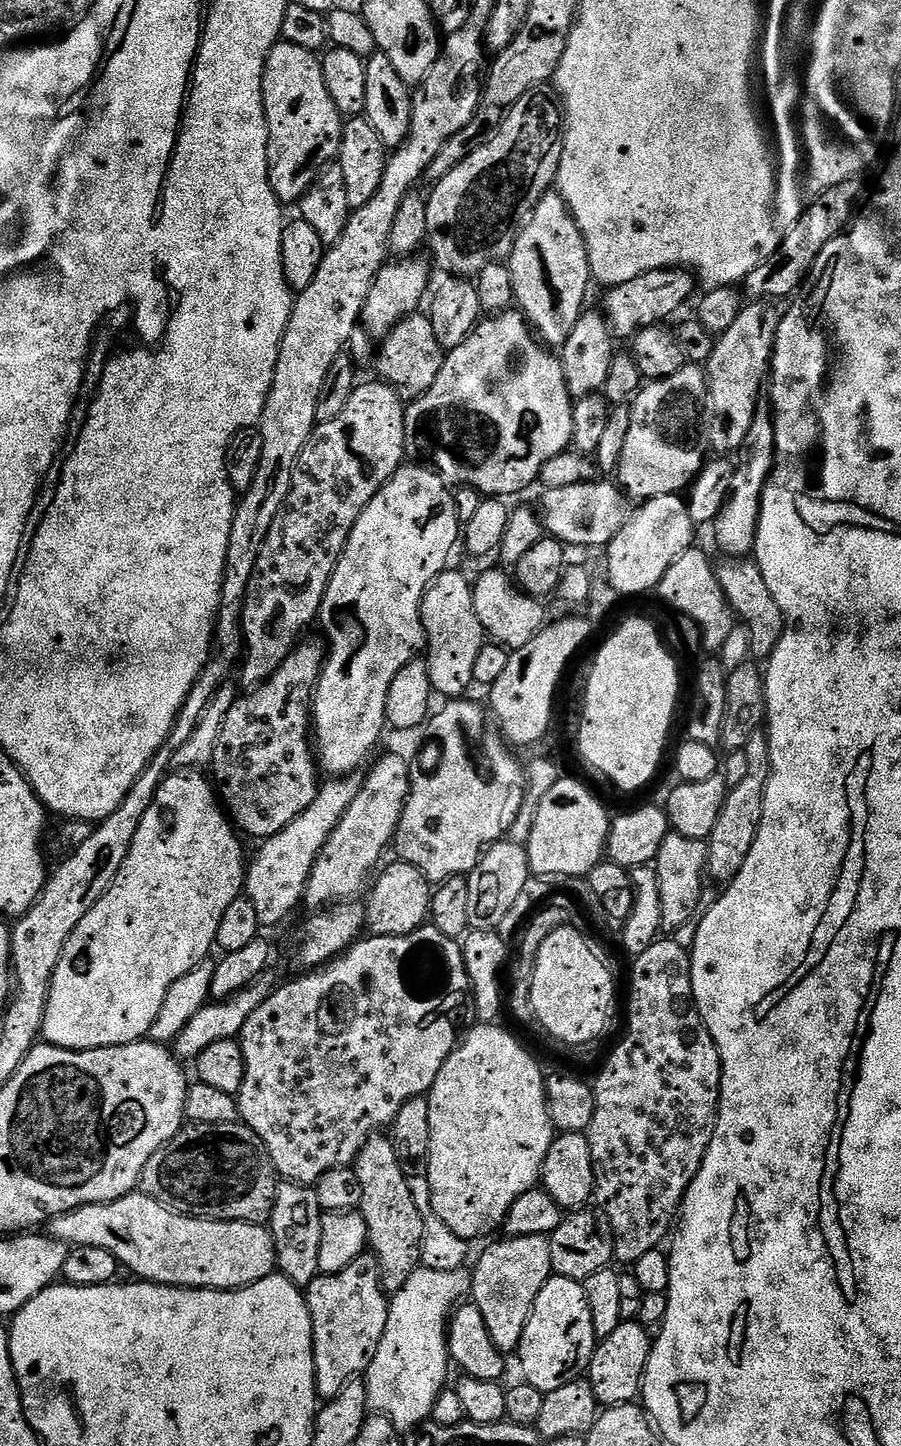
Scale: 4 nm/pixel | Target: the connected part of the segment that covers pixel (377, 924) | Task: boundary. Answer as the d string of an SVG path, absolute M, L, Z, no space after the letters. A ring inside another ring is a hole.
M397 859L384 873L375 877L366 899L366 928L374 936L409 936L425 927L432 911L433 885L418 866Z

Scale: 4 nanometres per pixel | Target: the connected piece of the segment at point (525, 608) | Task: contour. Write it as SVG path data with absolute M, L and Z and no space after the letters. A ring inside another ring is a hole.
M496 568L482 573L477 580L474 580L472 597L474 610L478 614L478 622L485 633L503 648L515 650L526 646L526 642L534 639L546 626L544 608L540 605L543 603L537 597L529 596L527 592L521 590L509 573L507 576Z

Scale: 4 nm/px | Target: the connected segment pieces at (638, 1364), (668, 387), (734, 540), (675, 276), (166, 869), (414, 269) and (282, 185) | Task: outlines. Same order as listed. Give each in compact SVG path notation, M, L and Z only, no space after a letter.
M636 1320L621 1322L614 1334L597 1343L586 1373L586 1379L596 1395L597 1405L613 1408L619 1404L633 1403L640 1396L640 1386L644 1383L644 1371L653 1343L649 1329Z
M685 363L670 378L645 383L630 404L630 434L626 434L626 446L622 446L620 465L615 475L620 476L618 484L629 497L637 496L643 502L653 496L675 496L683 493L695 480L706 463L704 448L706 440L702 435L702 405L708 394L708 377L698 364Z
M761 398L754 410L754 422L750 422L744 444L738 453L736 473L732 479L732 491L729 492L722 510L716 515L716 544L728 558L748 558L753 555L760 521L760 499L766 482L776 464L776 424L772 421L771 399Z
M663 268L650 270L630 282L609 287L604 296L603 315L617 337L635 337L641 328L654 328L668 322L668 319L688 300L688 295L698 288L698 281L689 269Z
M176 770L164 777L150 810L146 810L146 818L142 818L142 826L138 826L134 834L134 842L126 854L126 862L122 862L114 882L102 894L100 901L88 911L86 918L82 918L82 922L78 922L74 934L70 934L62 950L62 958L58 958L44 1015L42 1036L47 1043L53 1044L56 1048L85 1052L95 1048L132 1044L135 1040L145 1039L151 1033L154 1022L158 1018L158 1010L162 1010L162 1002L166 1002L166 994L170 994L170 986L174 986L174 982L178 982L182 974L190 974L194 966L198 966L213 955L222 914L226 914L230 902L237 900L245 891L246 858L244 860L244 848L240 845L239 839L241 840L241 837L237 829L226 815L225 809L218 803L218 793L213 781L203 771Z
M404 258L399 262L385 263L384 269L374 278L374 286L370 286L370 294L366 298L366 306L360 315L360 323L352 335L350 355L353 360L371 361L378 351L378 345L386 339L394 325L407 316L413 315L419 309L416 307L423 300L425 303L430 292L430 284L428 288L429 261L420 259Z
M277 42L264 67L264 113L268 123L268 177L281 205L295 205L320 173L340 155L345 121L326 90L321 57L302 46Z

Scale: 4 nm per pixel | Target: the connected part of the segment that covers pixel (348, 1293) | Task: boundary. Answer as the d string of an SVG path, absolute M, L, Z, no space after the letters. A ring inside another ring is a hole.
M365 1254L350 1262L350 1266L346 1266L346 1270L338 1274L317 1276L316 1280L307 1286L306 1299L312 1319L316 1394L317 1397L330 1401L344 1387L367 1373L370 1362L378 1350L378 1342L382 1342L382 1334L386 1330L390 1296L384 1291L384 1285L380 1283L380 1263L376 1261L375 1256Z

